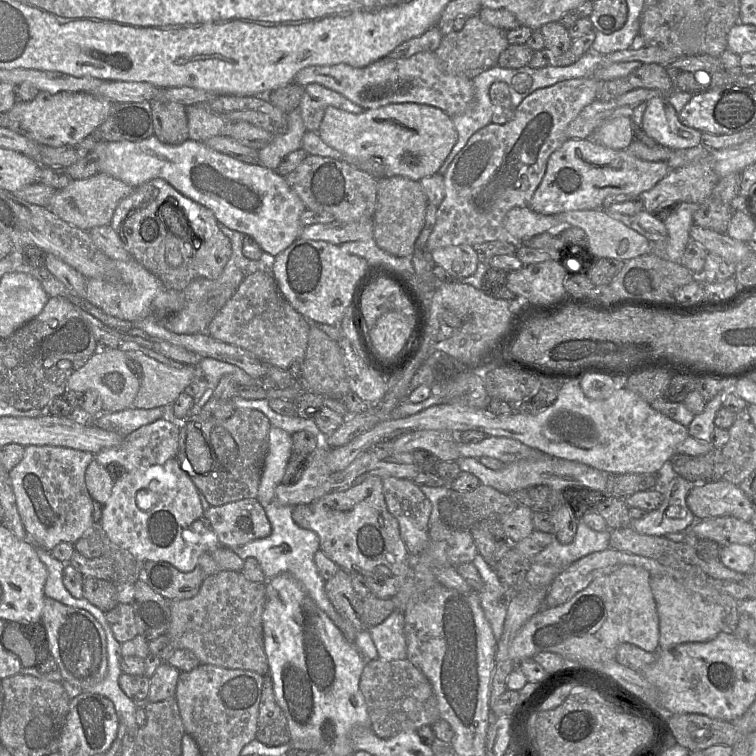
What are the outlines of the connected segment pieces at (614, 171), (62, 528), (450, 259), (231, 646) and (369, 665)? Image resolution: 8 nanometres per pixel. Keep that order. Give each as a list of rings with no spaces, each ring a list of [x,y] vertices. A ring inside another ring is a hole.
[[[568,138],[550,155],[544,176],[532,196],[530,208],[544,215],[599,209],[607,196],[640,195],[655,186],[670,170],[666,161],[644,161],[628,151],[605,147],[592,138]]]
[[[28,445],[23,459],[10,472],[21,521],[37,546],[51,551],[60,542],[74,544],[94,526],[93,499],[85,483],[85,471],[94,454],[77,449]]]
[[[467,244],[436,248],[431,254],[436,265],[443,267],[453,278],[472,275],[479,263],[473,246]]]
[[[221,570],[207,577],[192,598],[170,600],[171,620],[166,635],[175,649],[190,650],[201,664],[269,674],[264,650],[262,615],[266,582],[252,582],[241,572]]]
[[[408,659],[367,661],[360,679],[373,732],[382,739],[391,738],[405,731],[432,726],[440,719],[437,699],[426,676]]]

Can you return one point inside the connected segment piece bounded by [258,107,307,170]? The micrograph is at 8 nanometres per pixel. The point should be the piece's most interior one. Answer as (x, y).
(270, 156)

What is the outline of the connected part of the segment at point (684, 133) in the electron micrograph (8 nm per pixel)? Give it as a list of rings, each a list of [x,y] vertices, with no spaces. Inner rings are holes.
[[[665,95],[646,101],[642,130],[658,145],[671,150],[692,148],[701,144],[702,133],[679,120],[677,111]]]

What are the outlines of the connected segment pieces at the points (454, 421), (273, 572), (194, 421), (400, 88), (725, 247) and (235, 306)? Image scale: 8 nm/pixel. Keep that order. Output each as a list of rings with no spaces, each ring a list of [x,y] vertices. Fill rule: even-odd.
[[[580,380],[564,381],[556,400],[538,414],[495,415],[487,408],[441,403],[414,415],[380,421],[368,435],[397,438],[419,430],[478,430],[487,436],[512,438],[544,455],[583,463],[609,475],[664,473],[678,445],[689,436],[688,427],[653,409],[625,385],[618,385],[608,398],[595,400],[583,393]]]
[[[274,500],[264,506],[266,515],[272,526],[271,534],[268,537],[255,539],[232,550],[244,561],[248,557],[257,559],[267,580],[284,572],[290,573],[302,584],[319,608],[323,610],[339,628],[341,615],[337,612],[326,595],[326,581],[320,575],[314,560],[315,553],[320,550],[320,539],[314,531],[301,528],[294,522],[292,518],[294,507],[295,506],[281,506]]]
[[[235,409],[233,415],[225,420],[203,419],[200,414],[188,418],[186,424],[180,429],[178,452],[176,454],[180,468],[192,479],[197,489],[204,495],[211,506],[221,506],[243,499],[257,499],[261,475],[265,458],[269,448],[269,430],[271,424],[268,418],[255,409]],[[191,429],[201,432],[211,455],[210,470],[197,473],[186,454],[186,433]]]
[[[431,51],[418,52],[408,58],[384,57],[362,68],[345,63],[312,65],[301,69],[294,82],[303,87],[310,83],[321,84],[365,110],[393,103],[418,103],[437,107],[453,118],[463,115],[474,99],[472,80],[446,72]]]
[[[696,224],[690,229],[690,238],[701,244],[708,253],[717,254],[736,264],[752,251],[746,242],[733,239],[727,233],[718,233]]]
[[[255,264],[238,289],[209,323],[207,333],[224,343],[241,347],[257,358],[281,369],[288,369],[295,360],[303,360],[308,342],[309,321],[297,312],[282,296],[269,269]]]

